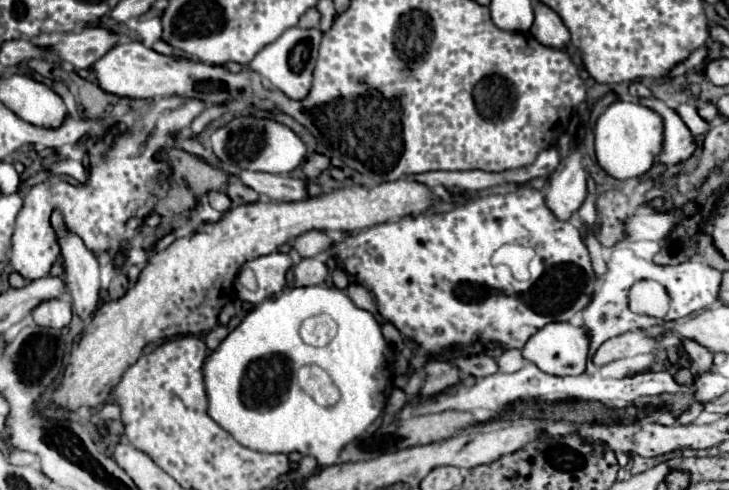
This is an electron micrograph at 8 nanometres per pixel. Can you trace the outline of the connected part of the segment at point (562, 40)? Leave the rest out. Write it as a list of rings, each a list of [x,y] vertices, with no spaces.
[[[535,2],[535,22],[531,26],[531,36],[535,36],[535,40],[539,40],[543,46],[557,50],[567,50],[571,40],[563,20],[559,20],[559,14],[551,12],[551,8],[539,2]]]

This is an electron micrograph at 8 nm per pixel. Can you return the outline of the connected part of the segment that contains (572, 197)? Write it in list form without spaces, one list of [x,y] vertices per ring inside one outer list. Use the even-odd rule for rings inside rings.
[[[575,148],[559,168],[549,176],[545,202],[559,220],[569,220],[587,198],[587,172],[581,164],[579,148]]]

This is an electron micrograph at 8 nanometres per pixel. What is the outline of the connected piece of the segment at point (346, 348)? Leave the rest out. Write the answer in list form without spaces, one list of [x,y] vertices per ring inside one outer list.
[[[325,284],[291,288],[257,304],[221,346],[207,356],[203,374],[207,396],[211,396],[211,418],[251,450],[286,455],[298,452],[314,456],[325,468],[337,464],[341,450],[361,436],[385,408],[394,388],[394,361],[379,322],[371,312],[357,308],[343,290]]]

